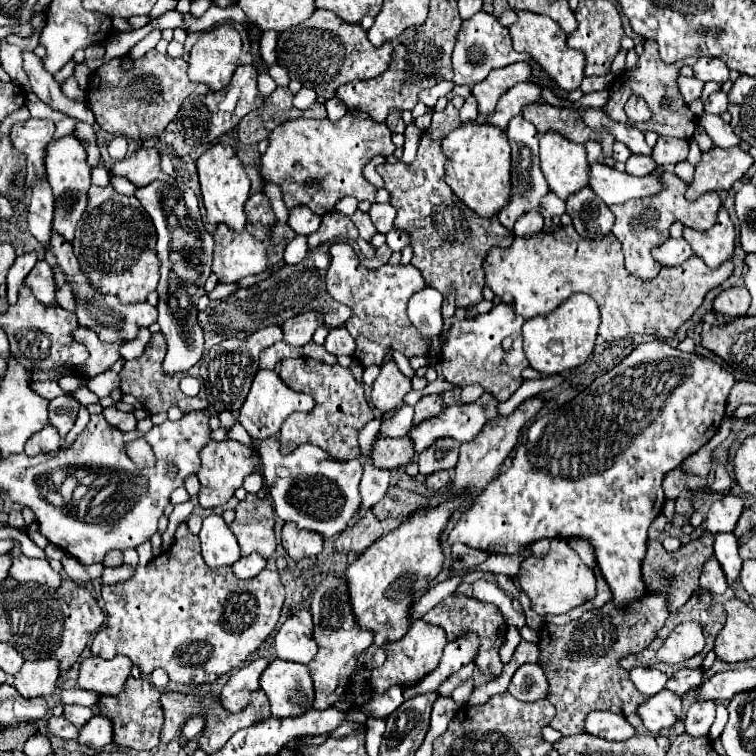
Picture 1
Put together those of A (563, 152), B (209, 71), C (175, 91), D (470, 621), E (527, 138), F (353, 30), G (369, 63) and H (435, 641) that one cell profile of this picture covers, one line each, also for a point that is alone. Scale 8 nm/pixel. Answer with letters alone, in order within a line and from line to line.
A
B
C
D
E
F G
H

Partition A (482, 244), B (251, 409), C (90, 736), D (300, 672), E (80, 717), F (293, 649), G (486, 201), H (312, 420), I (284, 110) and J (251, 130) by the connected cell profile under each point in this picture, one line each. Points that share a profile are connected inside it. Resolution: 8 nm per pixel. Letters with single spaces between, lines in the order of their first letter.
A
B
C
D
E
F
G
H
I J

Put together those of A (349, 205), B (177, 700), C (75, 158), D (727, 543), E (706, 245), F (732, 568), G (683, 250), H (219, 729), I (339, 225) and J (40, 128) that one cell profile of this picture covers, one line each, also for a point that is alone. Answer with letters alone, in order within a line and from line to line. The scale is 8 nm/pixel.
A
B H
C
D F
E
G
I
J

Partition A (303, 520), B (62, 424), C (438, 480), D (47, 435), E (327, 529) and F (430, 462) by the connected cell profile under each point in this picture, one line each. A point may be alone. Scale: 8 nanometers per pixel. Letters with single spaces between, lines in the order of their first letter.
A E
B
C
D
F

